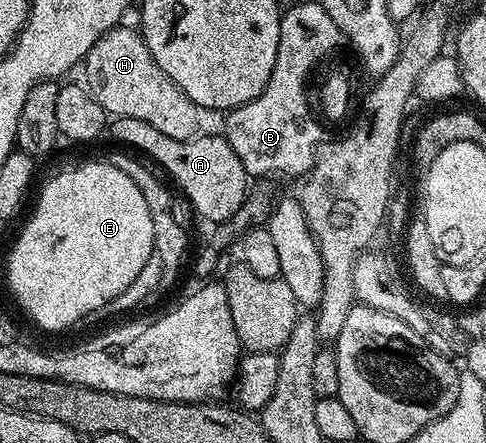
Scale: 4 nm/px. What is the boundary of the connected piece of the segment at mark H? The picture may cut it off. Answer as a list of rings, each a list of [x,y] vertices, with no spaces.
[[[119,26],[108,30],[92,46],[86,56],[85,87],[100,102],[100,106],[111,117],[140,118],[140,122],[148,122],[148,126],[160,130],[160,134],[168,134],[168,138],[192,140],[199,135],[198,115],[200,109],[160,66],[156,66],[156,58],[148,50],[142,40],[142,33],[137,27]]]

